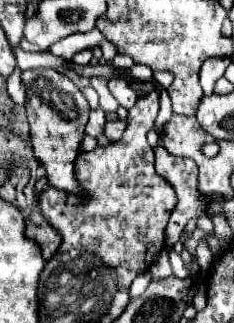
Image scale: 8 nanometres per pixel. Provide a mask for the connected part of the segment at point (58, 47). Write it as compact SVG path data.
M96 28L88 34L72 34L60 42L56 42L50 52L58 58L64 58L64 60L72 60L72 56L80 50L90 50L94 46L98 46L98 42L104 38L104 34L100 34Z

